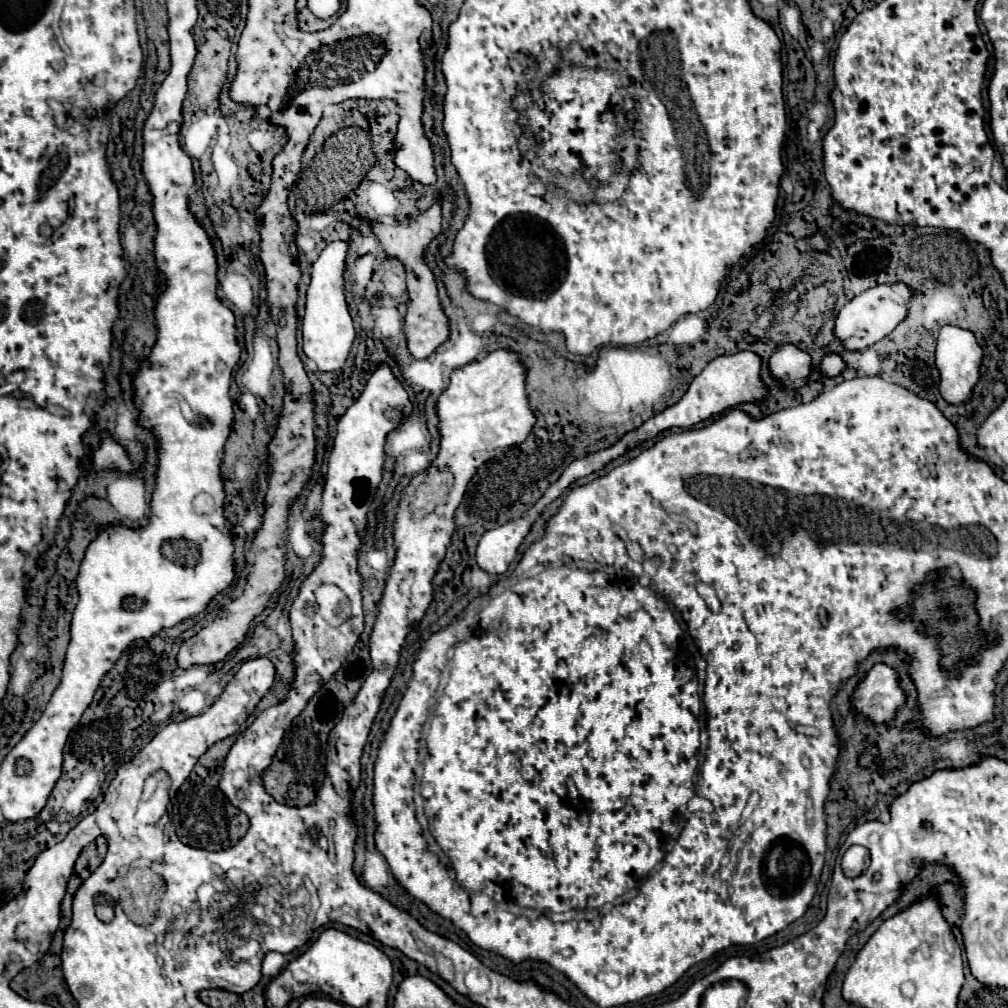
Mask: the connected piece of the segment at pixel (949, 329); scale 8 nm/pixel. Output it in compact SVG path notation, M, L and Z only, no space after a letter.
M944 325L938 335L936 345L936 367L940 373L940 395L950 405L966 405L974 397L974 389L980 381L980 367L984 361L984 351L976 341L976 335L962 327Z

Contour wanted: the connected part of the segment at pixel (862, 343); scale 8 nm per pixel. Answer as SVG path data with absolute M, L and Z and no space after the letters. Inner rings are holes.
M892 283L892 285L874 285L870 289L866 289L864 293L860 293L858 297L854 297L848 305L844 305L838 313L838 319L836 319L836 337L840 341L844 341L844 347L846 349L864 349L864 347L870 347L874 345L876 341L884 339L888 333L892 333L908 315L908 301L916 295L916 289L912 289L910 285L906 283ZM892 293L900 295L902 297L902 303L900 305L894 305L894 299L890 297Z

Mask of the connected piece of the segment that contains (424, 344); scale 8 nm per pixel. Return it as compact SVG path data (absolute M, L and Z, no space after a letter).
M442 199L434 203L428 211L420 213L412 221L398 221L398 227L388 225L388 223L372 223L372 231L378 235L382 241L384 249L388 255L398 257L408 275L408 293L410 293L410 303L408 303L408 313L406 313L406 337L408 337L408 349L416 359L426 359L432 355L442 343L448 341L450 337L450 319L444 313L444 307L438 299L438 287L436 287L436 275L428 267L424 253L428 245L436 239L436 235L442 233Z

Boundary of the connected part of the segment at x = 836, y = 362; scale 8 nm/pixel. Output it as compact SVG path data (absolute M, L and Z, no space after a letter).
M826 353L818 365L822 377L838 377L846 371L846 361L842 361L840 353Z

